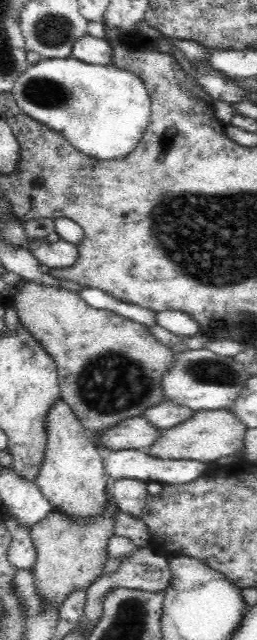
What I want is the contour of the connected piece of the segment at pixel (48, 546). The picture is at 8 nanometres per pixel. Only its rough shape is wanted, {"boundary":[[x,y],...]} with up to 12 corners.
{"boundary":[[118,509],[31,527],[37,592],[59,607],[102,575]]}

